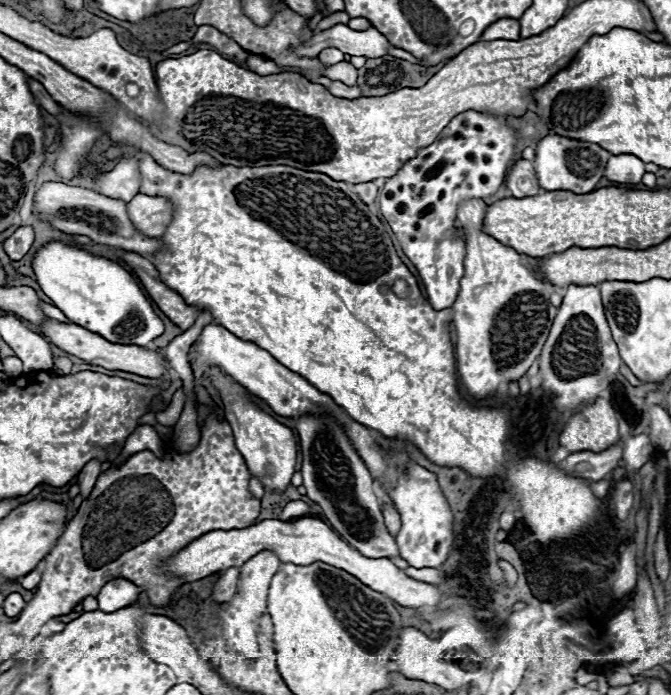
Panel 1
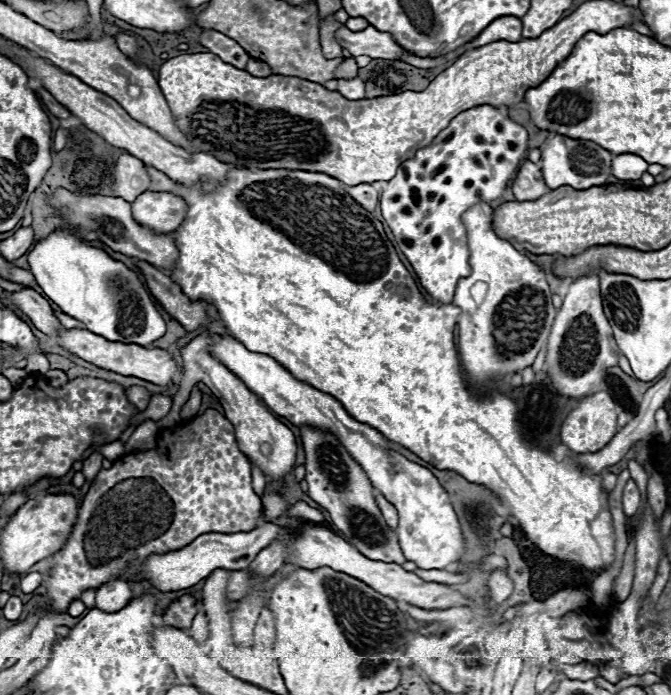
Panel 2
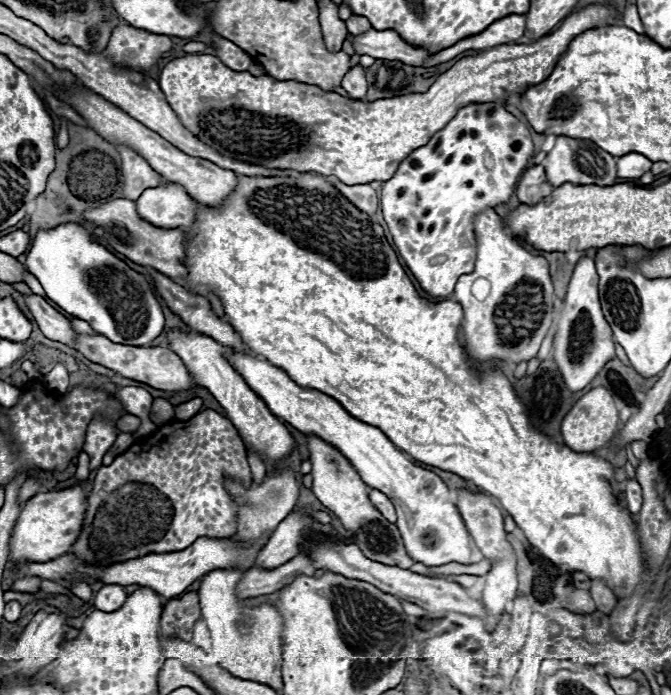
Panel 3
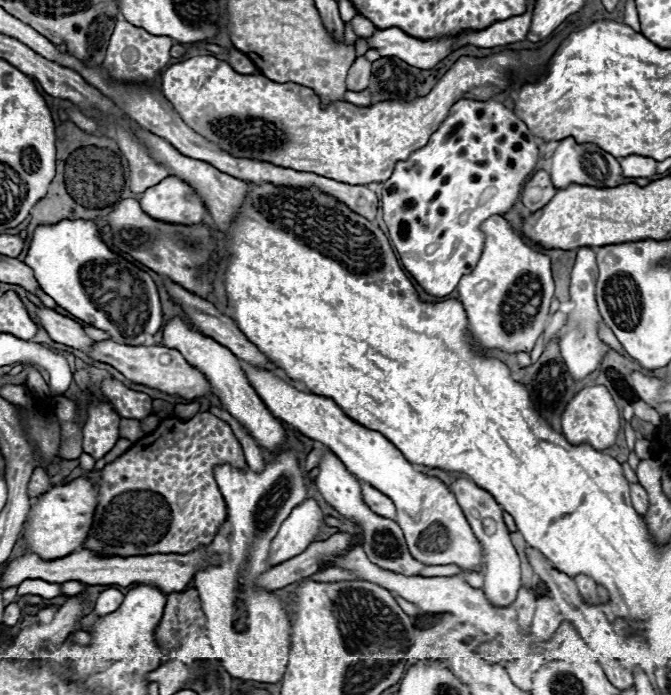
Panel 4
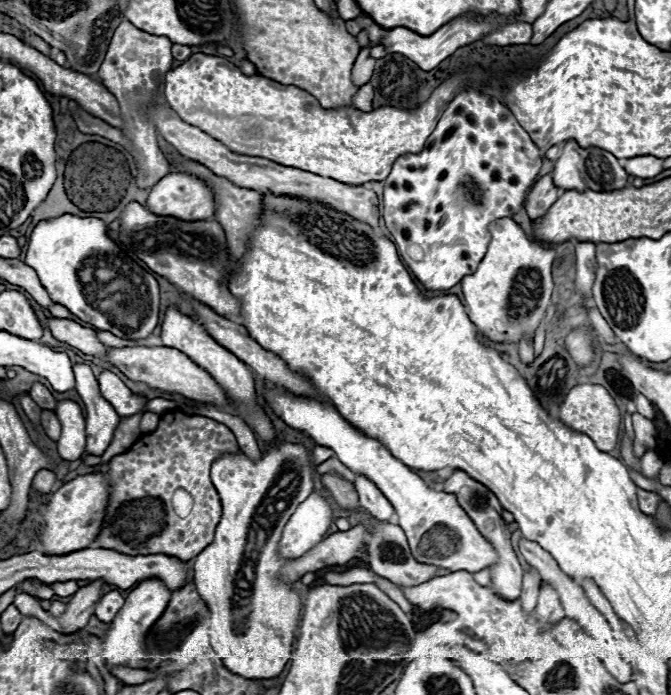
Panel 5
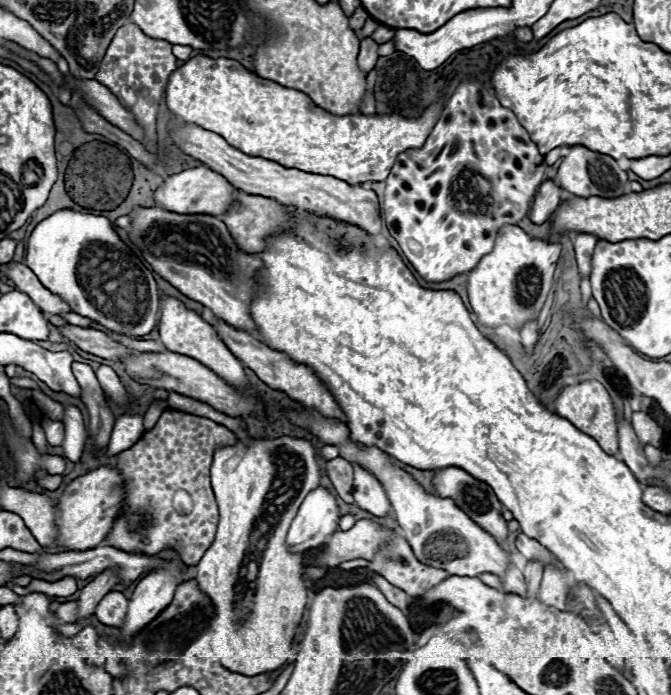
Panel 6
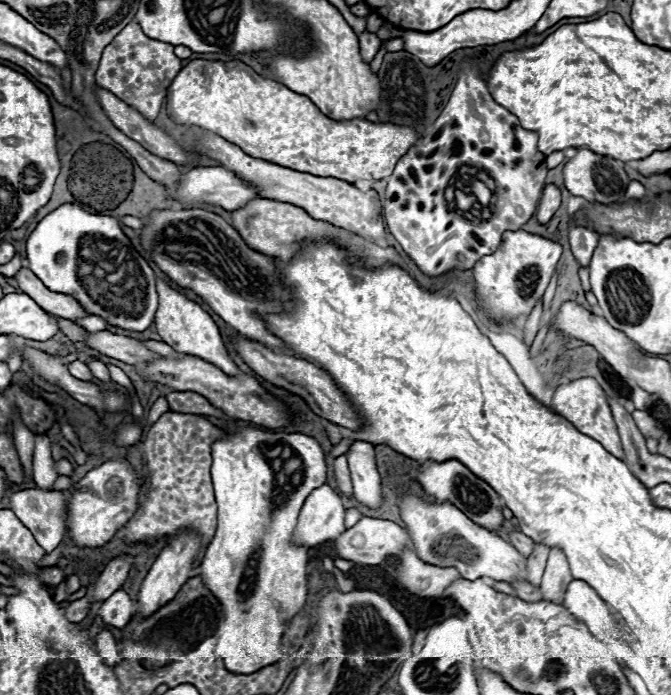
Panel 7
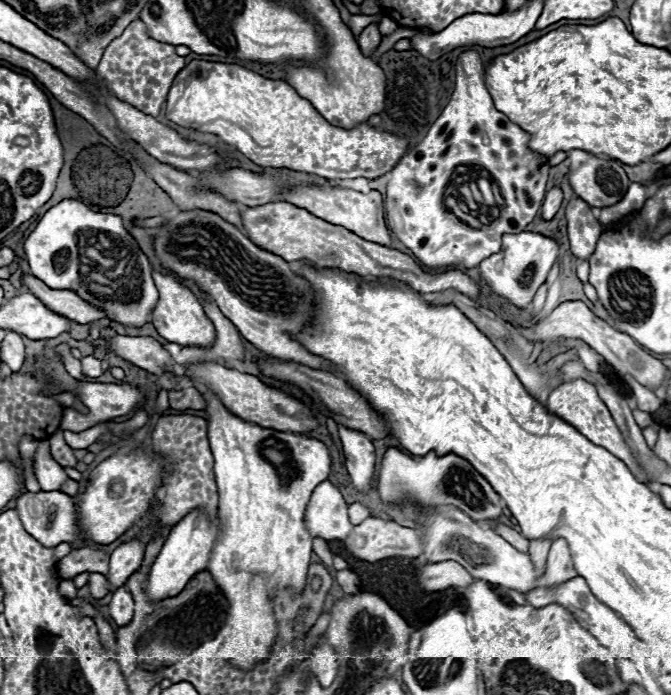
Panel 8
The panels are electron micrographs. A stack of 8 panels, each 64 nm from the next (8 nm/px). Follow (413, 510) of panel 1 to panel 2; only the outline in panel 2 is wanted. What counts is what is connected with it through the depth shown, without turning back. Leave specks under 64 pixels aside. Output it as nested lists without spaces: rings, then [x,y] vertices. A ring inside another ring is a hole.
[[[206,332],[206,336],[212,340],[208,352],[218,362],[222,362],[232,374],[236,374],[258,398],[262,398],[274,414],[284,416],[296,426],[310,424],[322,430],[330,430],[338,436],[338,440],[346,446],[352,458],[364,468],[372,486],[378,488],[384,498],[396,506],[400,516],[396,534],[406,560],[414,562],[418,568],[430,570],[444,568],[462,556],[464,540],[460,534],[456,512],[450,500],[446,500],[446,490],[440,486],[440,482],[428,468],[410,462],[402,454],[390,450],[388,440],[378,430],[370,428],[368,424],[356,422],[352,416],[348,416],[340,402],[336,402],[336,398],[312,388],[306,382],[296,380],[284,366],[280,366],[268,354],[250,352],[242,342],[238,342],[230,334],[220,336],[214,332]]]

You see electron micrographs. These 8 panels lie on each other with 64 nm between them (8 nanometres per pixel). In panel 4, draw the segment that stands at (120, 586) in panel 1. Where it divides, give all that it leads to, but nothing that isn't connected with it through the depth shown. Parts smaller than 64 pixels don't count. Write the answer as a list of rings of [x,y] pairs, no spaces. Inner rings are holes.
[[[108,588],[108,590],[100,592],[100,596],[96,600],[96,606],[94,606],[94,612],[98,616],[100,614],[110,614],[110,612],[118,610],[122,602],[124,602],[124,594],[118,588]]]

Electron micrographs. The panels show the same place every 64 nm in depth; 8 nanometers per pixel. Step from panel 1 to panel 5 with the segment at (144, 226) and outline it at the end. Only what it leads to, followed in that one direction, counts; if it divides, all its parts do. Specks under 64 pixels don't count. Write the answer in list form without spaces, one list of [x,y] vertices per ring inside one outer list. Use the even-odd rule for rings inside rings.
[[[168,174],[152,186],[146,208],[152,214],[172,216],[186,222],[214,216],[214,196],[208,186],[190,174]]]

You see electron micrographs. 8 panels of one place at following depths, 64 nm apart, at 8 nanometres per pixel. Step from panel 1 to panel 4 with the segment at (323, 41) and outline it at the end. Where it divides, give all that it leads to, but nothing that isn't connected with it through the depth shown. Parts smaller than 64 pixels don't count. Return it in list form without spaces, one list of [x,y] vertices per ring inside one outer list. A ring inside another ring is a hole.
[[[386,28],[376,30],[364,40],[368,42],[368,48],[378,50],[380,56],[400,58],[410,66],[420,66],[422,70],[428,70],[450,54],[456,38],[458,36],[446,40],[418,40],[404,34],[400,28]]]

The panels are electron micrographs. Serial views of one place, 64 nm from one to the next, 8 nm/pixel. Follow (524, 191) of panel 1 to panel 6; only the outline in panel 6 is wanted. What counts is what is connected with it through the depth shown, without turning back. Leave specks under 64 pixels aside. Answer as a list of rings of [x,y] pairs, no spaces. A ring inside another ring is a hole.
[[[544,180],[534,196],[532,208],[530,208],[530,220],[536,224],[542,224],[550,218],[550,214],[556,210],[556,206],[560,204],[560,194],[562,188],[558,188],[554,184],[554,180]]]

